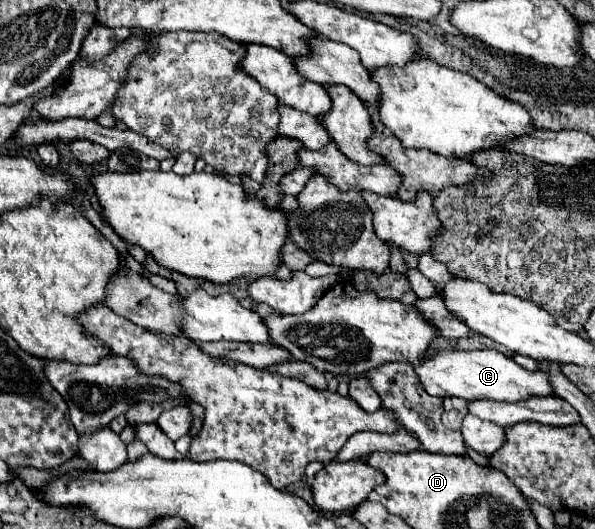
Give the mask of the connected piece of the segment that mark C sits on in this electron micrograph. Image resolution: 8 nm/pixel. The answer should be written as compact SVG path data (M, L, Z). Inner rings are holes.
M496 349L440 351L432 359L422 359L414 367L414 371L418 373L424 389L440 397L452 395L452 397L462 397L466 401L474 401L478 397L492 401L524 401L528 397L556 397L546 369L528 371L520 367L514 359L506 357Z

